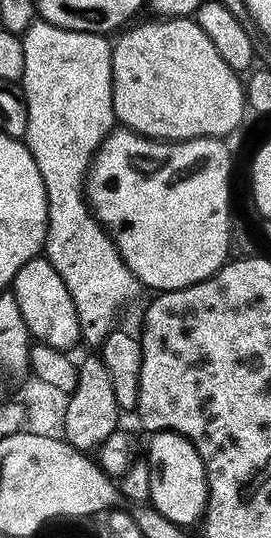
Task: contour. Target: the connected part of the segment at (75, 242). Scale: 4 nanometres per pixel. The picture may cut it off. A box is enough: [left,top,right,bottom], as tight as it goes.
[19,22,143,346]

